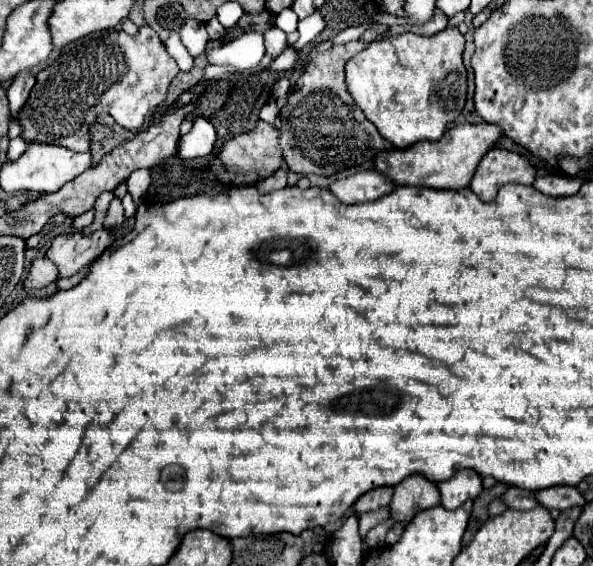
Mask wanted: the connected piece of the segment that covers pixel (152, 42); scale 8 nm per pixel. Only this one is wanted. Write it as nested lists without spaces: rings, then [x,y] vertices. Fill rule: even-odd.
[[[142,25],[138,35],[134,35],[134,37],[124,33],[122,29],[108,29],[108,31],[102,31],[102,35],[88,35],[84,39],[64,47],[58,57],[62,57],[60,63],[52,63],[36,75],[36,85],[32,87],[16,121],[22,127],[20,137],[26,143],[60,145],[60,147],[68,147],[72,151],[88,151],[90,149],[88,129],[102,111],[112,113],[114,121],[118,125],[122,125],[124,129],[140,131],[148,113],[154,107],[164,103],[166,89],[180,71],[176,61],[166,53],[166,47],[160,41],[158,33],[148,25]]]

